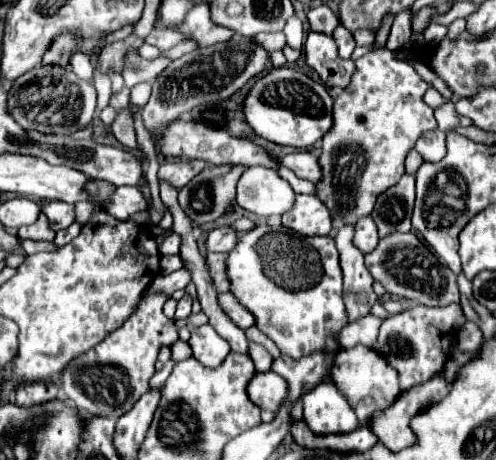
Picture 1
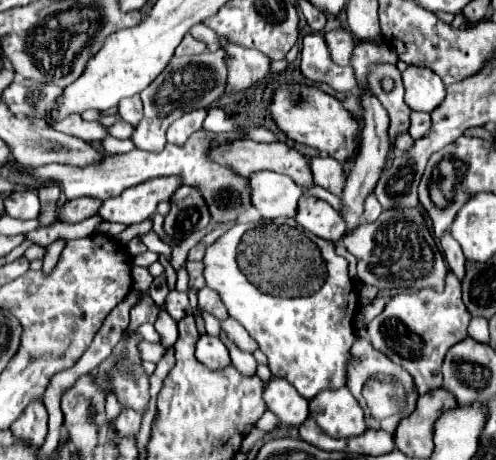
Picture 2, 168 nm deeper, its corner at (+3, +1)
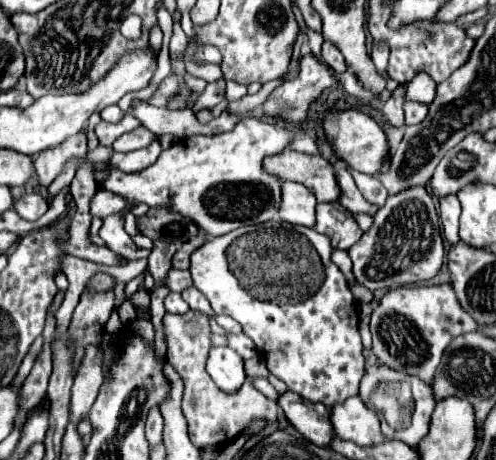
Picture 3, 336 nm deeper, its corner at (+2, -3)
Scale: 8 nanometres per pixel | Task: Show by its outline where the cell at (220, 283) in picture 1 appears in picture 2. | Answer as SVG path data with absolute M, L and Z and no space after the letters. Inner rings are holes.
M186 262L188 274L190 274L190 286L196 286L198 290L206 286L204 282L204 262Z

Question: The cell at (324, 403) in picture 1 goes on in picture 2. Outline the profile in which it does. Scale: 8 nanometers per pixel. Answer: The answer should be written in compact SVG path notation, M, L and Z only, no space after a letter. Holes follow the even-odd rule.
M346 386L316 394L310 402L310 416L332 438L350 438L366 430L364 412Z

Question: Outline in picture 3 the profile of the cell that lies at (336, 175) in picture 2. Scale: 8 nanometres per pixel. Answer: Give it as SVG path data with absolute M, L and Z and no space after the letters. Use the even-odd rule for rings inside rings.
M337 164L337 180L339 180L339 186L341 186L341 190L343 190L343 194L341 194L341 198L339 198L339 204L341 204L341 206L345 206L347 210L351 210L353 214L359 214L359 212L361 212L361 214L369 214L369 216L377 214L379 206L373 206L371 202L367 202L367 200L361 196L359 188L355 186L351 174L347 172L347 168L345 168L343 164Z

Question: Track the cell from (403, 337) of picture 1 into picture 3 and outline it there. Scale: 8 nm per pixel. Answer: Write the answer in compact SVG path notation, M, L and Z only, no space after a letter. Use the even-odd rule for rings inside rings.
M451 284L441 286L399 286L387 290L379 306L371 312L373 354L379 364L397 372L413 374L431 384L447 344L461 334L473 332L479 326L461 308Z

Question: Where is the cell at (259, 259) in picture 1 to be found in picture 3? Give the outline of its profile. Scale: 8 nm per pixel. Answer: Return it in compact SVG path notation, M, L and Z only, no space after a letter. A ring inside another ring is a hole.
M283 220L237 228L229 234L207 238L205 244L191 254L189 272L193 276L193 286L205 294L215 314L227 314L243 326L243 332L255 342L269 372L283 380L291 392L329 408L359 394L365 358L357 330L357 302L345 276L331 262L331 244L327 236L313 228L287 224Z

